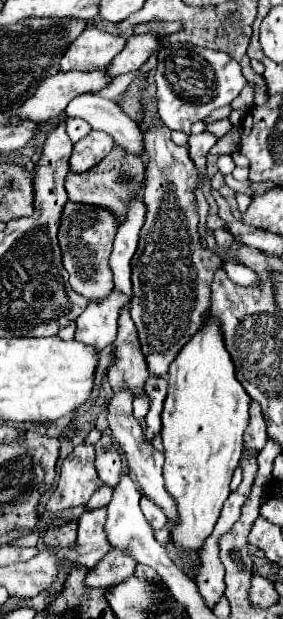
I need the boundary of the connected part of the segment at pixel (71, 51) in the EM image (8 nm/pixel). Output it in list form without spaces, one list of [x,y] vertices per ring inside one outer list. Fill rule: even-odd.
[[[85,28],[83,34],[67,48],[61,70],[97,70],[107,68],[111,60],[125,48],[123,34],[109,34],[99,28]]]

